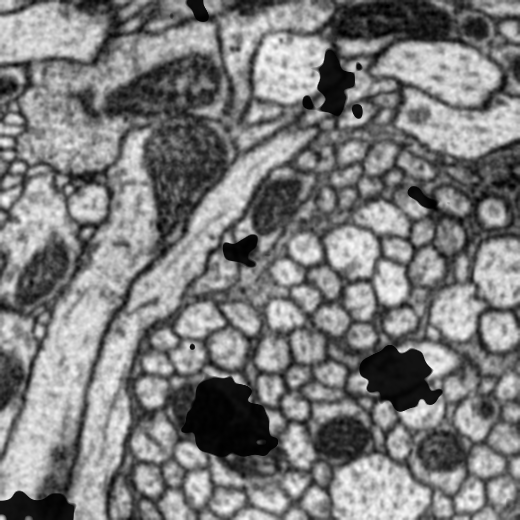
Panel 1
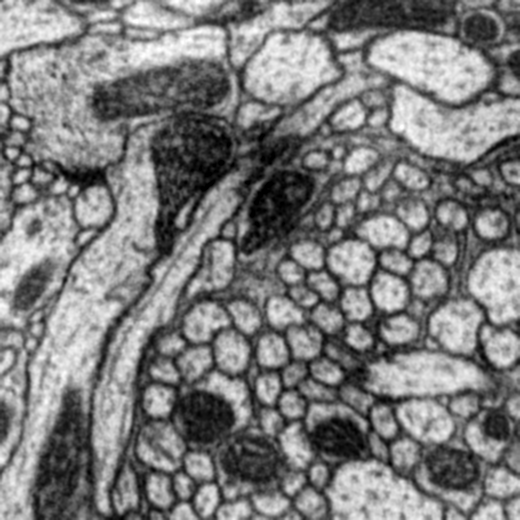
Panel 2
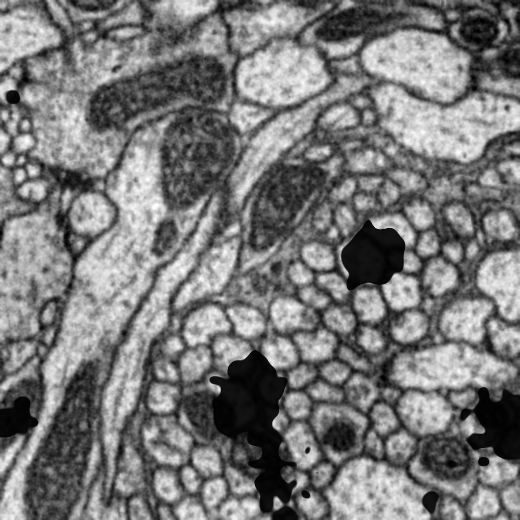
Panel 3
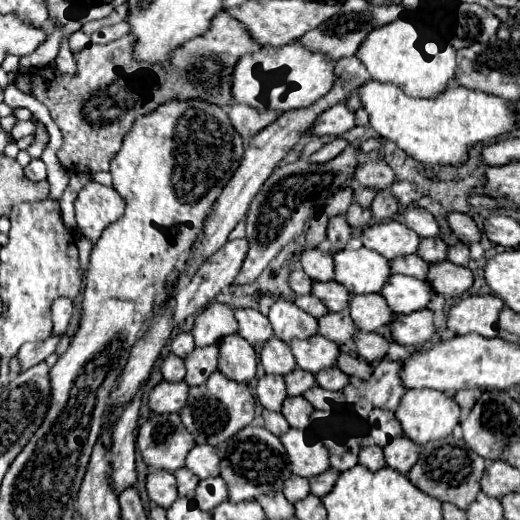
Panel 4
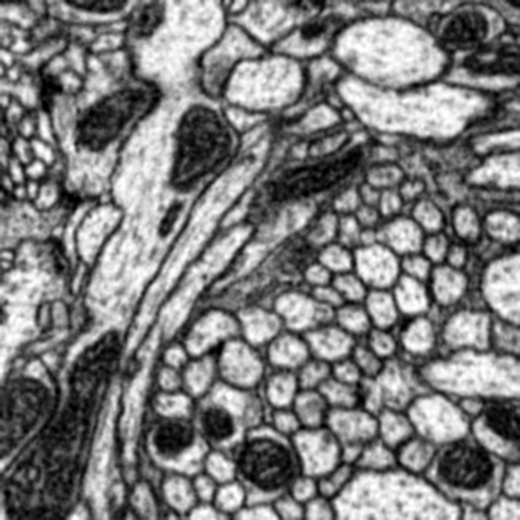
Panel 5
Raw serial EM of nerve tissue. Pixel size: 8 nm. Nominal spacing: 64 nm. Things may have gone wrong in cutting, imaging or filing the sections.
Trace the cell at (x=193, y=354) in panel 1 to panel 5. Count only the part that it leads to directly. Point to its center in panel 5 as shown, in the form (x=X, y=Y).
(x=198, y=375)

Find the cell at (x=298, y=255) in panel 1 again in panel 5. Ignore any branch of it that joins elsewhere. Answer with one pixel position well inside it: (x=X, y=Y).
(x=335, y=256)

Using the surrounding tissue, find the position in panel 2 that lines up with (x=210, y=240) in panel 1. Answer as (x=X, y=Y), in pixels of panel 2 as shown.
(x=207, y=232)

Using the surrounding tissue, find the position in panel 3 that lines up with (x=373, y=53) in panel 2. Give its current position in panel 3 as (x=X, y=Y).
(x=375, y=58)

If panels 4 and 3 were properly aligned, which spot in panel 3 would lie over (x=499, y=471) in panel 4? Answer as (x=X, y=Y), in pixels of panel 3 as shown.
(x=500, y=465)

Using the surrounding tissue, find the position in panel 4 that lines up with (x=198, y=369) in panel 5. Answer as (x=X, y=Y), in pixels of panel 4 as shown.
(x=206, y=360)

